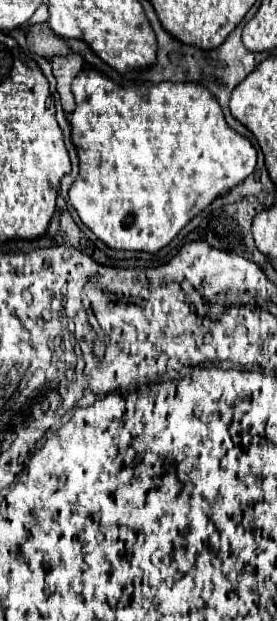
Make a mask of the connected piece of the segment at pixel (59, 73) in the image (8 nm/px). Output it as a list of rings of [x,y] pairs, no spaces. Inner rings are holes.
[[[69,53],[65,57],[55,55],[51,59],[53,63],[53,75],[57,79],[57,93],[61,97],[61,105],[65,113],[71,113],[75,109],[75,97],[71,93],[71,81],[77,77],[77,73],[83,67],[83,57],[77,53]]]

